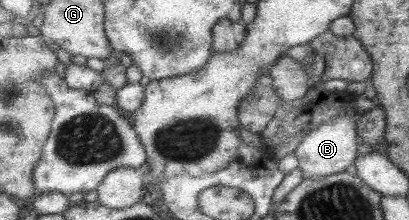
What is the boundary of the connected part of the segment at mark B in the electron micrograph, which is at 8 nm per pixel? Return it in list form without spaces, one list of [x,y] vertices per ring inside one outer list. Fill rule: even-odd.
[[[338,116],[335,120],[320,125],[316,130],[312,130],[310,134],[301,139],[294,150],[300,162],[298,169],[303,173],[303,179],[346,172],[359,157],[361,145],[358,121],[351,117]]]

